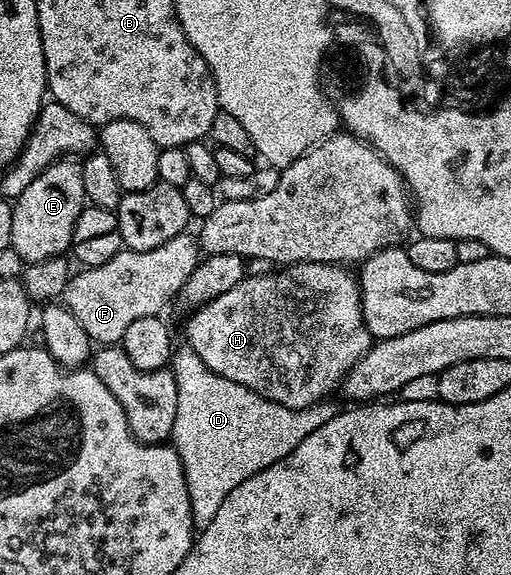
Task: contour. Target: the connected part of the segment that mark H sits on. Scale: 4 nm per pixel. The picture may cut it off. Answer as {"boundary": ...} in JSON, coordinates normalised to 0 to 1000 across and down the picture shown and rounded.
{"boundary":[[[577,457],[544,471],[542,480],[481,482],[460,503],[444,503],[444,510],[429,510],[411,527],[384,536],[362,562],[360,595],[413,649],[483,670],[483,677],[562,711],[603,717],[605,708],[665,675],[677,649],[718,616],[734,591],[710,551],[706,494],[681,463]]]}

